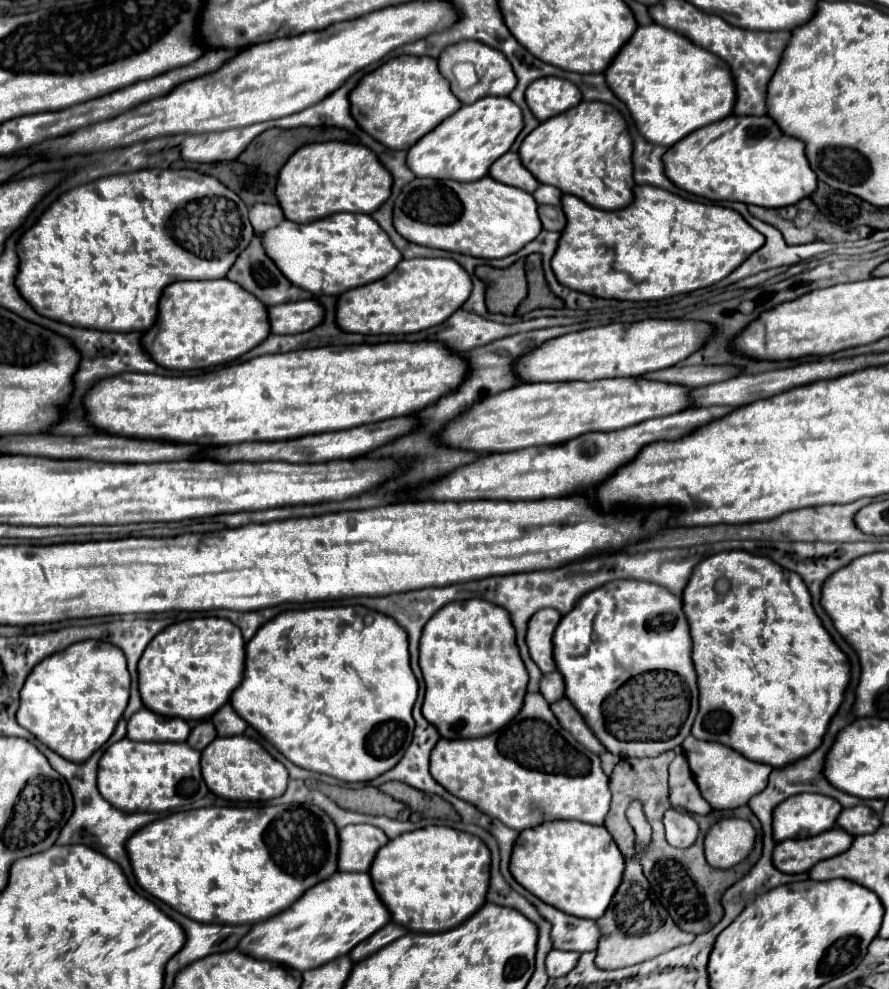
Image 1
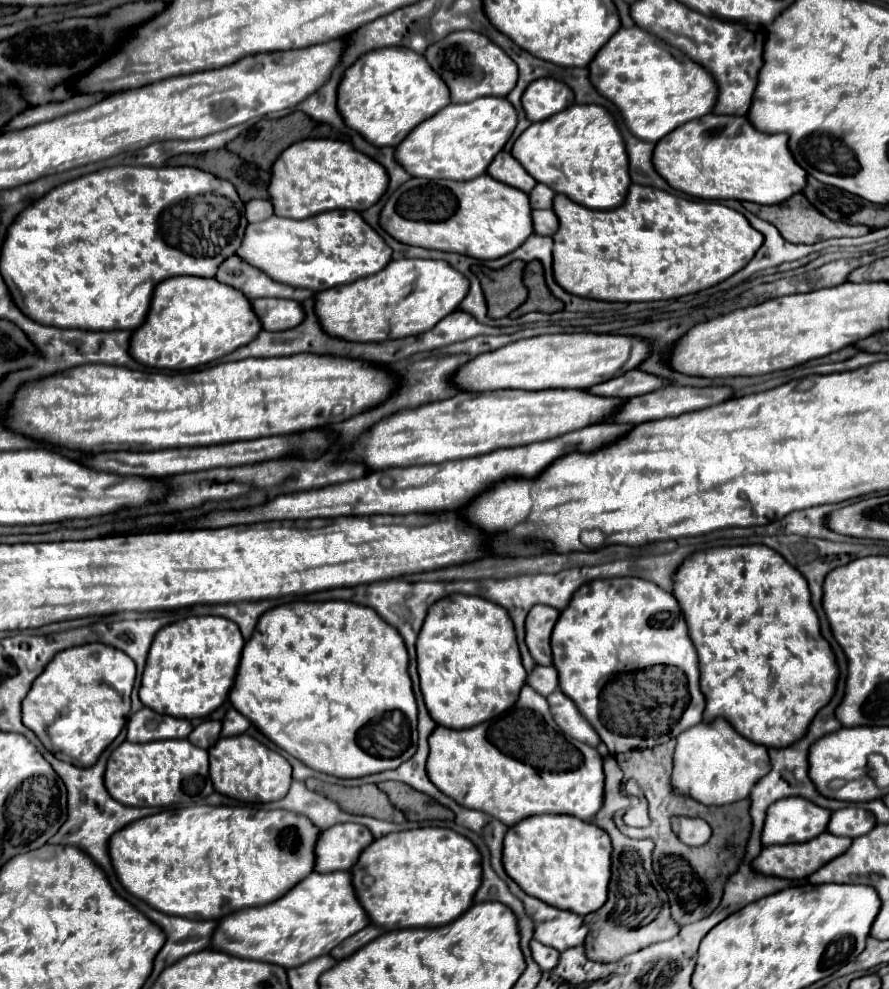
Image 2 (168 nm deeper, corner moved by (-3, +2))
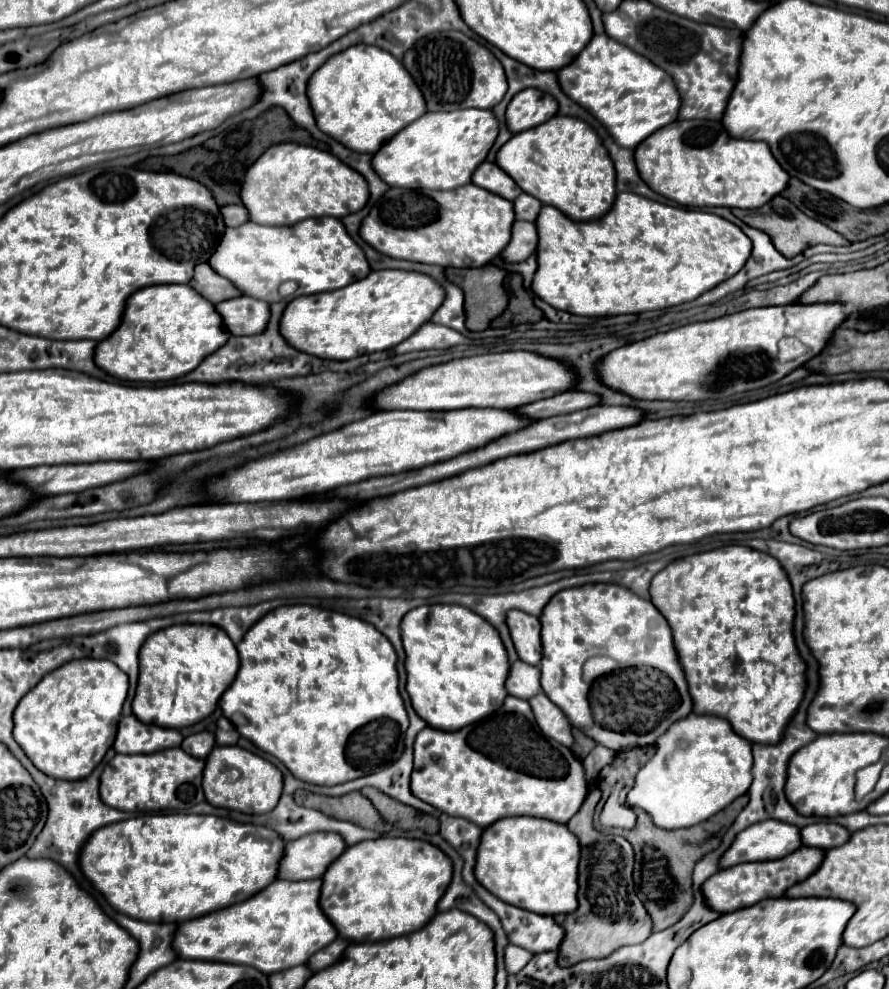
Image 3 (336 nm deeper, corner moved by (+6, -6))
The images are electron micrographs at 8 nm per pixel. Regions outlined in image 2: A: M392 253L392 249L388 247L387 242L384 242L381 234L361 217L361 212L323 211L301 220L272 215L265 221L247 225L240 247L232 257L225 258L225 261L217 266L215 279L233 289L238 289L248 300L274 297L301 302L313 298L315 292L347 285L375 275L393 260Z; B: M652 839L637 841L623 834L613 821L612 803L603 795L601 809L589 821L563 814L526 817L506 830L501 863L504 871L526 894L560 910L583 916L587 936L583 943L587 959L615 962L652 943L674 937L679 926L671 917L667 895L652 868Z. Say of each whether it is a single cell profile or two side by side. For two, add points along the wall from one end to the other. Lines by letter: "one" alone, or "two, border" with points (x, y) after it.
A: two, border (234, 254), (274, 280), (295, 287), (307, 288), (314, 292)
B: two, border (588, 821), (602, 829), (611, 843), (610, 875), (604, 902), (595, 910), (582, 915)

